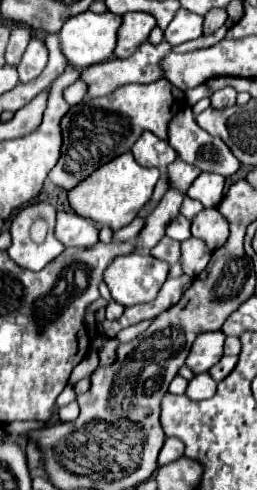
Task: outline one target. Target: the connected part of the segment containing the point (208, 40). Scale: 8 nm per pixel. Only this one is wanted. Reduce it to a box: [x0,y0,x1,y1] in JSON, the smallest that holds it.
[174,25,228,53]

